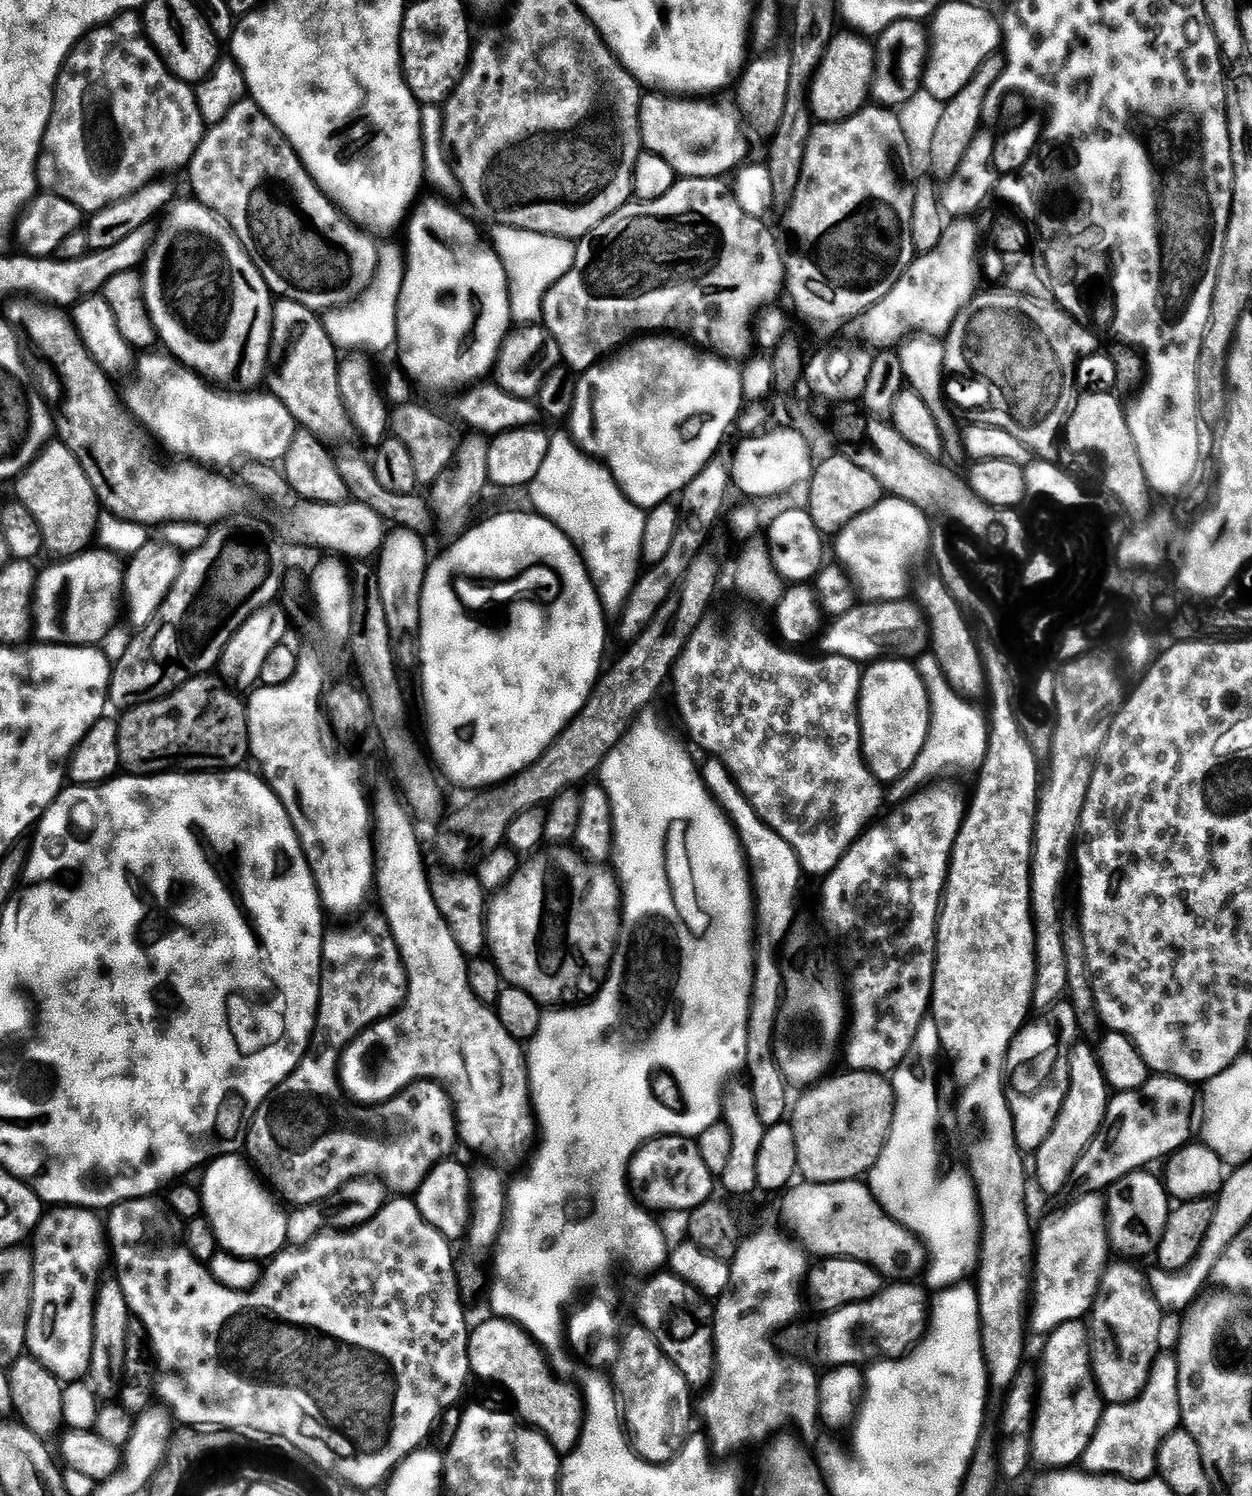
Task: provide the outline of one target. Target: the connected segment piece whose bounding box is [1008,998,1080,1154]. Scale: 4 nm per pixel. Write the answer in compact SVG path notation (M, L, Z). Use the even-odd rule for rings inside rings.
M1060 999L1052 1007L1052 1015L1058 1028L1058 1048L1048 1048L1042 1055L1033 1059L1028 1072L1011 1075L1009 1083L1009 1108L1014 1118L1015 1138L1021 1152L1025 1154L1035 1153L1040 1148L1056 1121L1056 1116L1061 1110L1065 1100L1066 1090L1069 1088L1069 1062L1068 1053L1079 1039L1078 1026L1080 1019L1075 1009L1067 999Z

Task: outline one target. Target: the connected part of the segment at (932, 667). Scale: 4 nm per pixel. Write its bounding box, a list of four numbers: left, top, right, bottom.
[887,650,990,806]

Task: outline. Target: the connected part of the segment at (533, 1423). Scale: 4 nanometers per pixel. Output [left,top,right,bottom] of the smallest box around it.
[468,1318,584,1454]

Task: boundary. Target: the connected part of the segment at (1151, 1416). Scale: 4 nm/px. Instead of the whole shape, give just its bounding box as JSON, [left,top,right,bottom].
[1083,1351,1180,1474]

